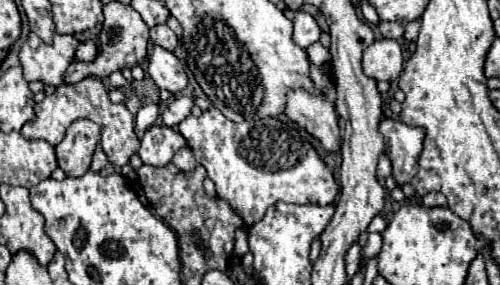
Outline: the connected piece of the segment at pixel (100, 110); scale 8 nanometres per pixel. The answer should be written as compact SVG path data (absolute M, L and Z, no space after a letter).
M87 77L87 79L73 83L73 85L57 87L51 97L45 97L41 103L35 105L35 117L23 125L21 135L25 139L43 139L51 145L57 145L65 137L67 127L75 119L91 119L101 127L103 151L107 153L109 163L113 163L115 167L127 165L129 157L133 153L137 153L139 139L135 135L133 115L127 111L127 107L123 103L111 103L105 85L95 77Z

